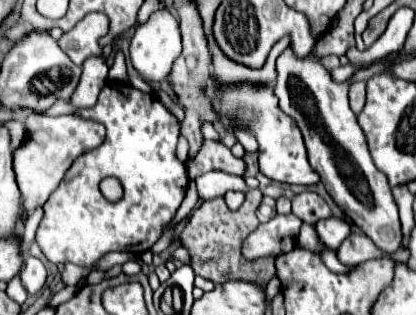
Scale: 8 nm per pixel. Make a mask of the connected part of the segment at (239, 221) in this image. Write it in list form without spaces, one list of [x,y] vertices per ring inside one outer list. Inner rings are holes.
[[[249,190],[243,206],[237,212],[231,212],[223,198],[205,200],[199,204],[197,210],[193,210],[185,230],[179,234],[179,240],[191,254],[191,268],[195,270],[195,274],[215,284],[223,284],[229,280],[247,280],[265,286],[269,282],[269,278],[275,274],[275,258],[259,258],[257,262],[251,262],[245,260],[241,254],[241,246],[247,234],[251,234],[259,226],[255,210],[261,204],[261,198],[261,190]]]

